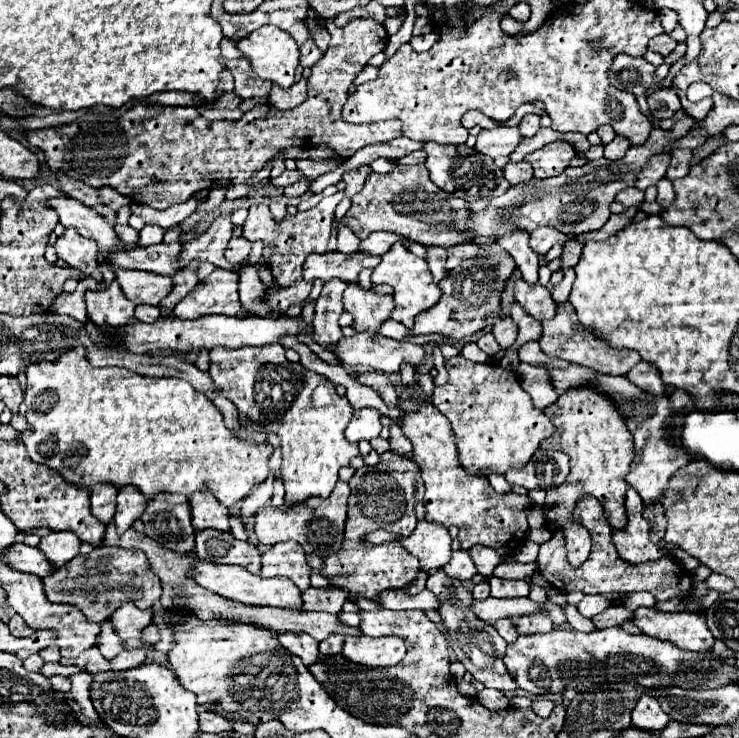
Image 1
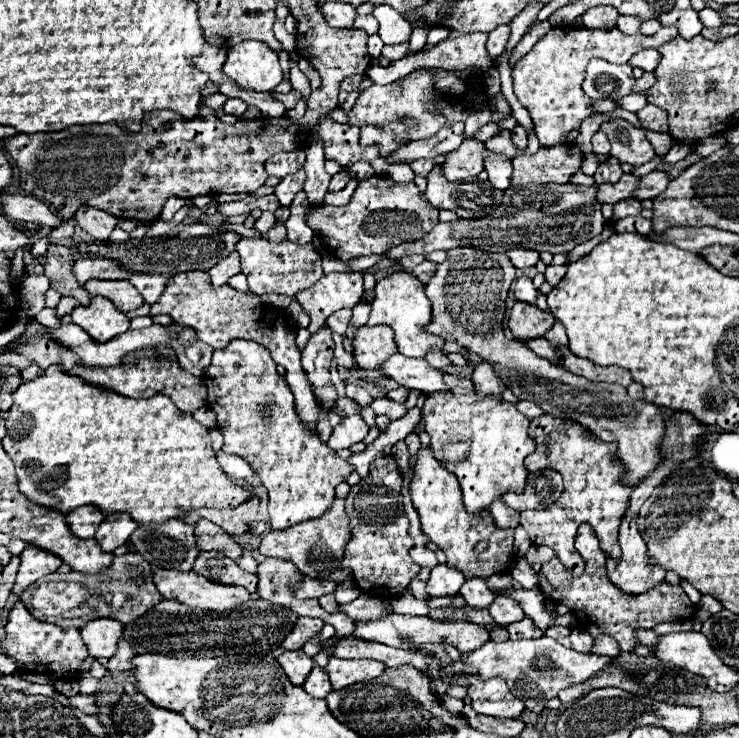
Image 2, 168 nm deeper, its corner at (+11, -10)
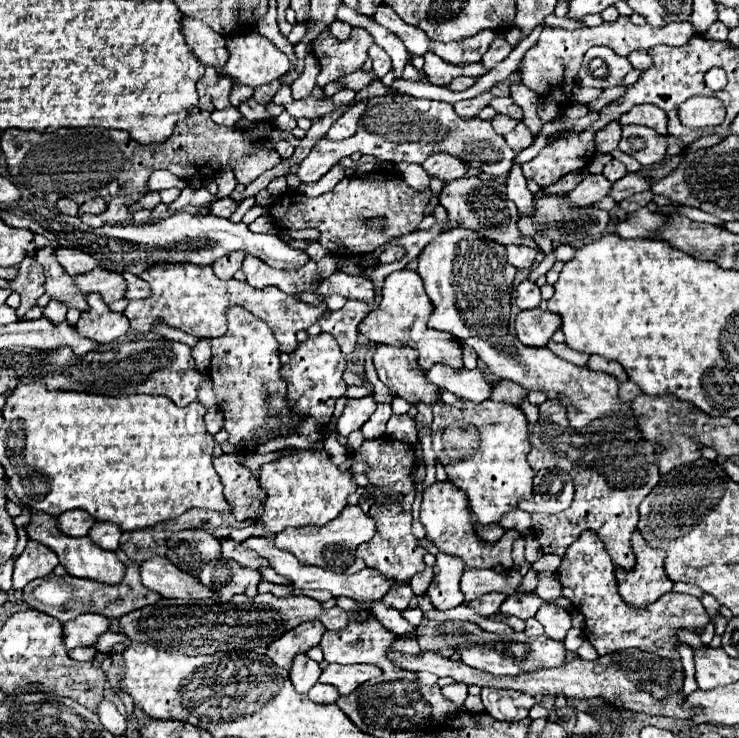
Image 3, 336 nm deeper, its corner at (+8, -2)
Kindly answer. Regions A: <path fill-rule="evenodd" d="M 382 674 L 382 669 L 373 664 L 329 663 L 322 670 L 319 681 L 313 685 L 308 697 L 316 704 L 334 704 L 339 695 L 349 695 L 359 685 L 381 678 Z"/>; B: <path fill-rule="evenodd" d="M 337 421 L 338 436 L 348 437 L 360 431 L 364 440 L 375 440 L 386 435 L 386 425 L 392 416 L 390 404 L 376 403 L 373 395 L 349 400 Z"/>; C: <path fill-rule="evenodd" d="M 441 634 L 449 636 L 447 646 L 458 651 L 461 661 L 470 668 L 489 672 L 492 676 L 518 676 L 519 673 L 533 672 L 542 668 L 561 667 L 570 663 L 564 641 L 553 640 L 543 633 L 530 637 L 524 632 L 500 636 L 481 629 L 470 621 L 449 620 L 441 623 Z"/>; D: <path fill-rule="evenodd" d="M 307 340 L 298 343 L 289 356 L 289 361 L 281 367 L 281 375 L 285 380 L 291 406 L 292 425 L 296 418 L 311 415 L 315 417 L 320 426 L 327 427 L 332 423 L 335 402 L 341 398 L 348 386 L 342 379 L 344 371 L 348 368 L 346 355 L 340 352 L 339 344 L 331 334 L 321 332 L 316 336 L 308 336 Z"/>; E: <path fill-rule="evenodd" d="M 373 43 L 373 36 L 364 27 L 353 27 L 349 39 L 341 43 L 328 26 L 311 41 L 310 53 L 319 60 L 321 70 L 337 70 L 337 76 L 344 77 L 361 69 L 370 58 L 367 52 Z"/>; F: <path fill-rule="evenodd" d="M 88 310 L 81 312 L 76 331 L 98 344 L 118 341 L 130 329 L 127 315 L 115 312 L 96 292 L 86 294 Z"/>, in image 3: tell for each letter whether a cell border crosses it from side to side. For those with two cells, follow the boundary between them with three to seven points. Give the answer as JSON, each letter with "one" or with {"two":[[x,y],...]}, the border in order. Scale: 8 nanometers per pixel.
{"A":{"two":[[317,681],[329,683],[340,694]]},"B":{"two":[[376,403],[374,411],[362,424],[360,430]]},"C":"one","D":"one","E":"one","F":"one"}

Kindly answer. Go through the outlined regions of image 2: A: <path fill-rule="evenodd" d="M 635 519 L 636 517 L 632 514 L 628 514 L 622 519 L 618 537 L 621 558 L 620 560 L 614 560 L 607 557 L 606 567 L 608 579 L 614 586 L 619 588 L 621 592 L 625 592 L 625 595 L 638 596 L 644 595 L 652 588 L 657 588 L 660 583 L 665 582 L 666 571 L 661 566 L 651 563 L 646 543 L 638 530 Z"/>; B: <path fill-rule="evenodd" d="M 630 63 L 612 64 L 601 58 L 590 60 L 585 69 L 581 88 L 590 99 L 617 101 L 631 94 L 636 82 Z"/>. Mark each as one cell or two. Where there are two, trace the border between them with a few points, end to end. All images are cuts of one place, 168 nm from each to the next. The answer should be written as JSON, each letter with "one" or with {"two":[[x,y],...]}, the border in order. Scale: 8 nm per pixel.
{"A":"one","B":"one"}

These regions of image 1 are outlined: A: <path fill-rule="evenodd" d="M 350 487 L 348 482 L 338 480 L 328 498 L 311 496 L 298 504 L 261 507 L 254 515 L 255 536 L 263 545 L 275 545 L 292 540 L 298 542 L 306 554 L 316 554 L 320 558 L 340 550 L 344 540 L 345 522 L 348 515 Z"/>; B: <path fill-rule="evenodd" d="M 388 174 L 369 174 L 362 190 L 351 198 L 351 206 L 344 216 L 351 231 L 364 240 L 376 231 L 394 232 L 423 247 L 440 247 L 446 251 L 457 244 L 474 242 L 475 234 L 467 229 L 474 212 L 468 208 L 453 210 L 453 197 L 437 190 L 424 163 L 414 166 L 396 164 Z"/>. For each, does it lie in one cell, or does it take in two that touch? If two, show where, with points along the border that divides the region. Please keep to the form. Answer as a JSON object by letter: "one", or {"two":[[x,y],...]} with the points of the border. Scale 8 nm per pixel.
{"A":"one","B":"one"}

